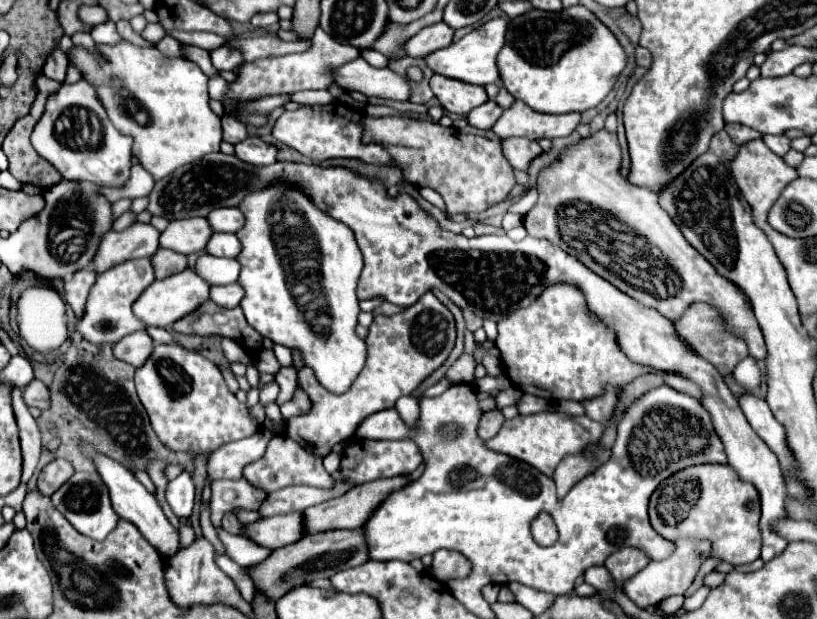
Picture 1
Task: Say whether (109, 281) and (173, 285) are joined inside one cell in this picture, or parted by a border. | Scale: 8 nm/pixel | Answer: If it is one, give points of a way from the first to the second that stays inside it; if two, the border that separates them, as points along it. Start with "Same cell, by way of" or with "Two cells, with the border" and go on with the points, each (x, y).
Two cells, with the border (145, 327), (144, 321), (135, 315), (133, 305), (142, 295), (142, 292), (157, 279)

